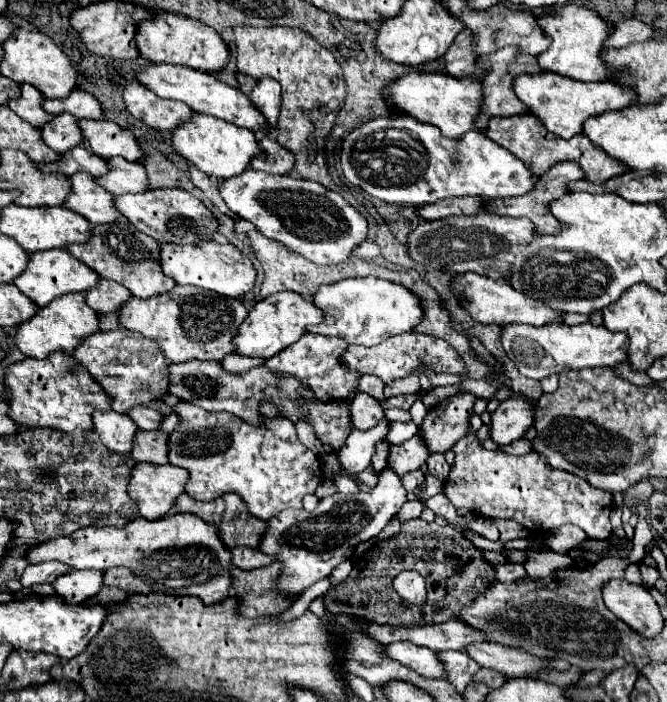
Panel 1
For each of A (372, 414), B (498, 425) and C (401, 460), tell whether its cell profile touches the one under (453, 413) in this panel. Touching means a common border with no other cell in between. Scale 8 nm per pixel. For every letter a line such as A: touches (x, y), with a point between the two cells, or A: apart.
A: apart
B: apart
C: touches (423, 443)

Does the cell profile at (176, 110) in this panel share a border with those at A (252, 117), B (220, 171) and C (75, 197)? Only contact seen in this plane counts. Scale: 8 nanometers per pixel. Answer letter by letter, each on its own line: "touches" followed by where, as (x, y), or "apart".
A: touches (163, 97)
B: touches (182, 122)
C: apart

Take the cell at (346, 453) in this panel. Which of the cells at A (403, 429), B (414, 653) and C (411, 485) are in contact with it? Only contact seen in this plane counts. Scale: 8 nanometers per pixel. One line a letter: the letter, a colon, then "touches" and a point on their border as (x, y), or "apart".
A: touches (387, 431)
B: apart
C: apart

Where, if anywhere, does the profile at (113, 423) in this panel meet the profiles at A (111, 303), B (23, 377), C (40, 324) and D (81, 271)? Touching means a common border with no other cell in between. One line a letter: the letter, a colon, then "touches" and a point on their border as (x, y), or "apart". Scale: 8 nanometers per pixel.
A: apart
B: touches (95, 411)
C: apart
D: apart

